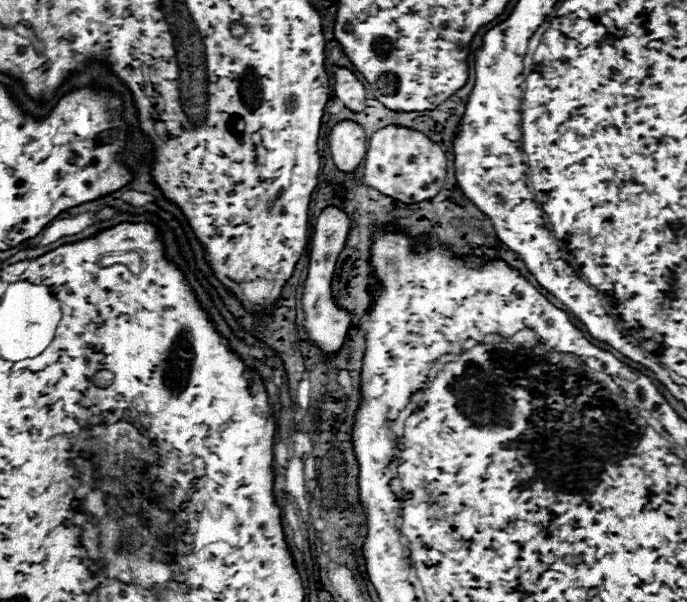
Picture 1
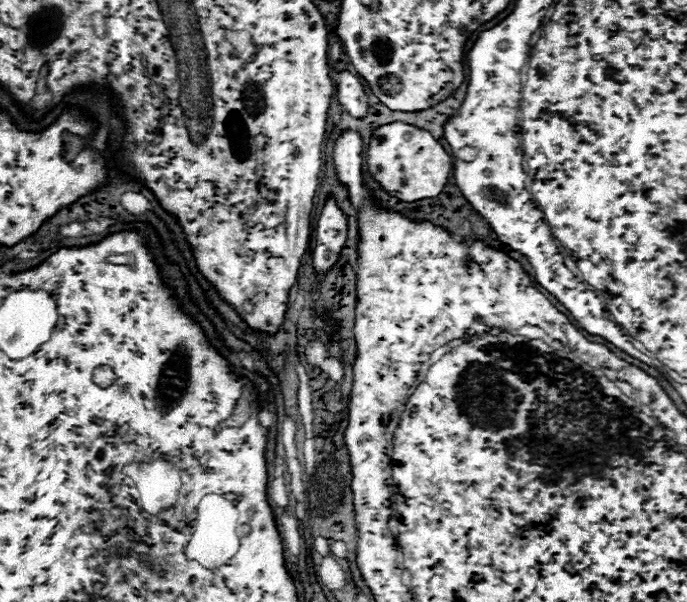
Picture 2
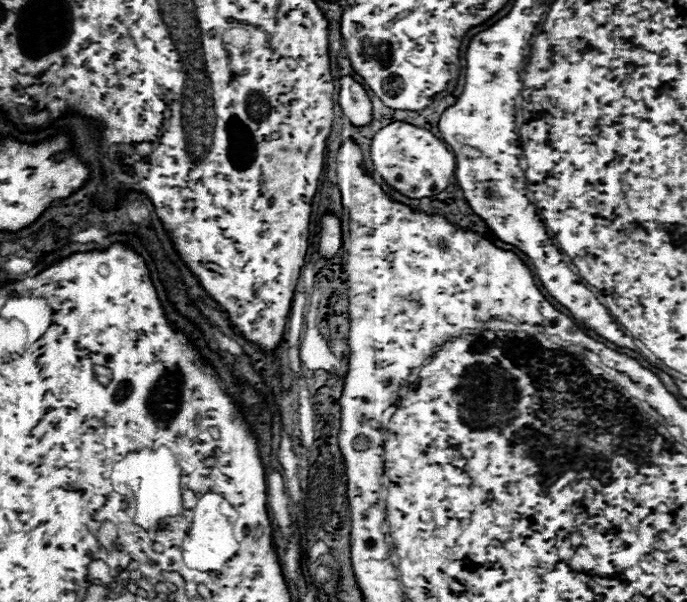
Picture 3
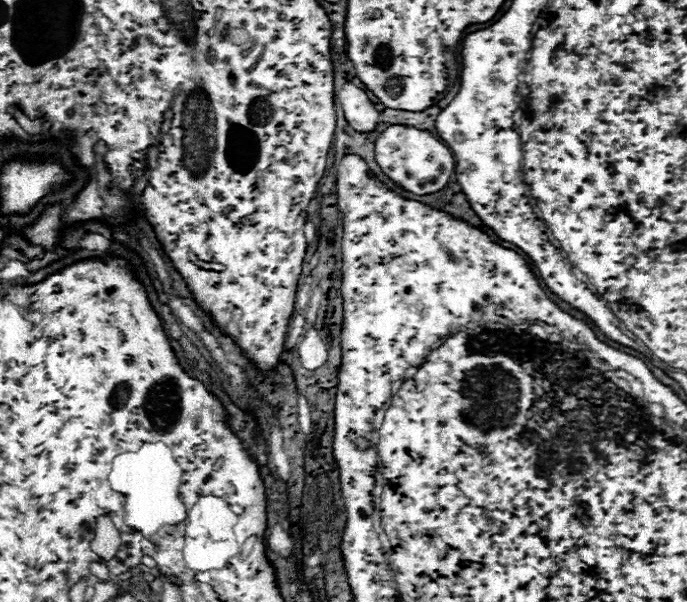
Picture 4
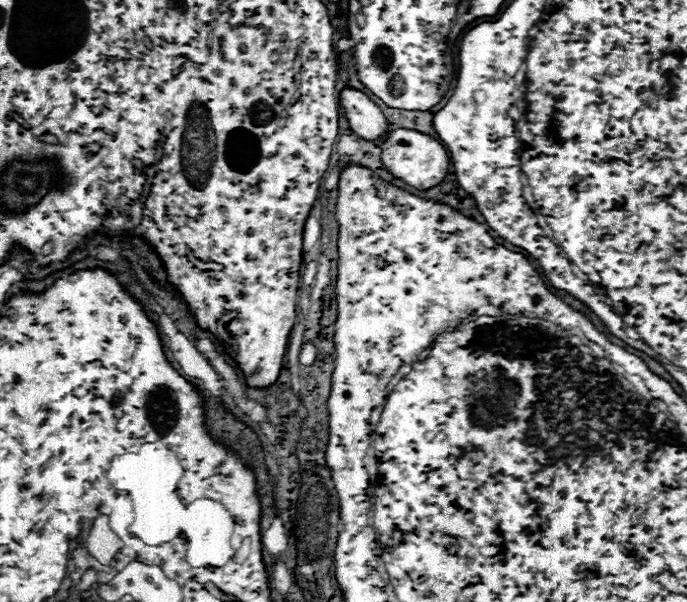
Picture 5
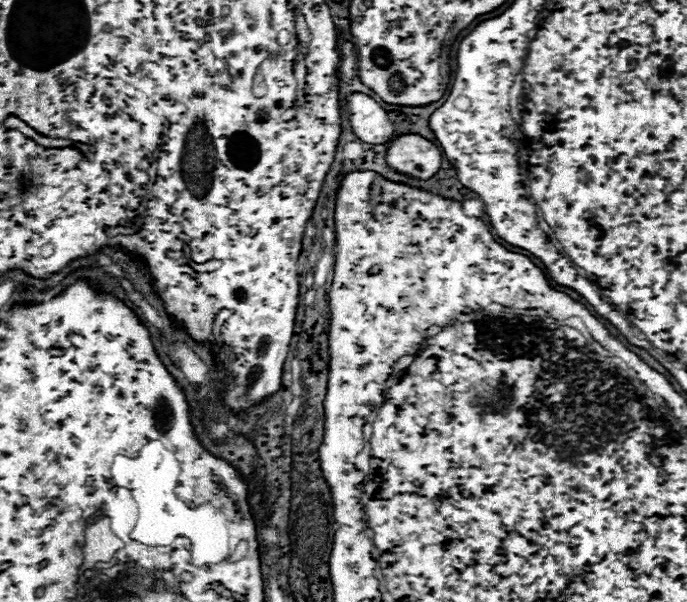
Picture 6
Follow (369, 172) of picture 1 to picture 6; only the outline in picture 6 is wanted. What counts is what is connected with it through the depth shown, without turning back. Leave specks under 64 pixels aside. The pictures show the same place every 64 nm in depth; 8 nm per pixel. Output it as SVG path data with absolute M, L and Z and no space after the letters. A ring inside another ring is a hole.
M402 134L388 142L386 162L400 174L430 180L442 166L442 152L424 136Z

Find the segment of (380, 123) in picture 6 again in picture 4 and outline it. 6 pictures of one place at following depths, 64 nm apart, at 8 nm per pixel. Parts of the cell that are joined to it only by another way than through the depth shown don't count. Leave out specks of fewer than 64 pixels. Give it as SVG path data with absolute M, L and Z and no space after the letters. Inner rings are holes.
M344 82L336 100L348 120L348 124L358 132L370 132L378 124L378 110L366 96L366 92L352 82Z

